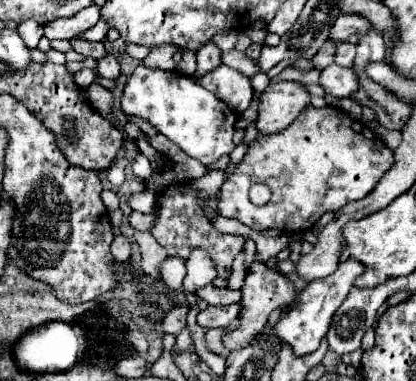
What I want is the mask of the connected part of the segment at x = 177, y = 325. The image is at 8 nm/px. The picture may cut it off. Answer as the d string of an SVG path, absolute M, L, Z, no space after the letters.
M188 302L176 304L176 306L164 316L164 322L162 322L164 332L168 332L168 334L178 334L178 332L186 326L186 314L188 314L190 308L192 308L192 306L190 306Z

